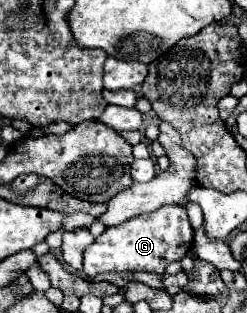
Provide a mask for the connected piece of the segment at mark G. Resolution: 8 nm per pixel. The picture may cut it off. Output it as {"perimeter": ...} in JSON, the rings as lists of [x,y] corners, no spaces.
{"perimeter":[[[161,206],[155,212],[139,214],[129,218],[119,226],[107,228],[85,252],[83,256],[83,272],[93,278],[103,272],[157,272],[165,274],[165,266],[169,262],[181,260],[193,242],[193,228],[187,218],[187,210],[183,206]]]}

